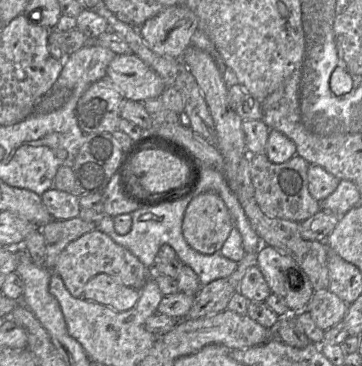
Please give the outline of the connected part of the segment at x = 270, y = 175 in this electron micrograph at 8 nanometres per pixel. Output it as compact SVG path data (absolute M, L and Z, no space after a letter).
M265 154L250 155L250 175L255 200L261 211L270 218L286 219L296 223L315 215L321 208L308 191L307 171L310 164L297 154L286 162L275 164Z

